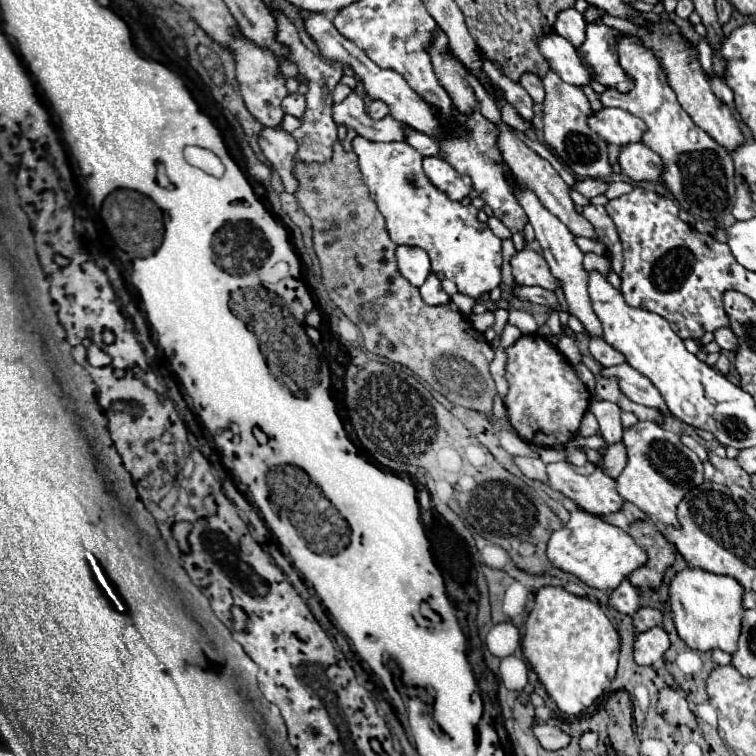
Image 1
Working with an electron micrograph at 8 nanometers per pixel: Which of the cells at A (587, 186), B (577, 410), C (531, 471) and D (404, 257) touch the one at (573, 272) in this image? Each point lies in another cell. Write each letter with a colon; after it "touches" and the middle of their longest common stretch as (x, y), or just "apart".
A: apart
B: apart
C: apart
D: apart

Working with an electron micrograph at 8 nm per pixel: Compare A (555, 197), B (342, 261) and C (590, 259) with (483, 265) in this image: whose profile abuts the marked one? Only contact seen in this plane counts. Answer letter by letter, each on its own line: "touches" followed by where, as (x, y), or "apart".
A: apart
B: touches (372, 198)
C: apart

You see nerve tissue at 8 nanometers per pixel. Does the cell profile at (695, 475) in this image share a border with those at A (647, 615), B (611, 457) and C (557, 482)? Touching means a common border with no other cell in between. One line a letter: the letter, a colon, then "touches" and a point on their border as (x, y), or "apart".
A: apart
B: touches (626, 458)
C: touches (617, 492)

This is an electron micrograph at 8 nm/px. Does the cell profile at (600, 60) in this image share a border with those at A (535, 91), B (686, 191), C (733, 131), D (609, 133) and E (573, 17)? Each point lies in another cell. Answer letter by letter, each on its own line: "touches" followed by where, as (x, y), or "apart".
A: apart
B: touches (622, 69)
C: touches (605, 24)
D: apart
E: touches (584, 37)

